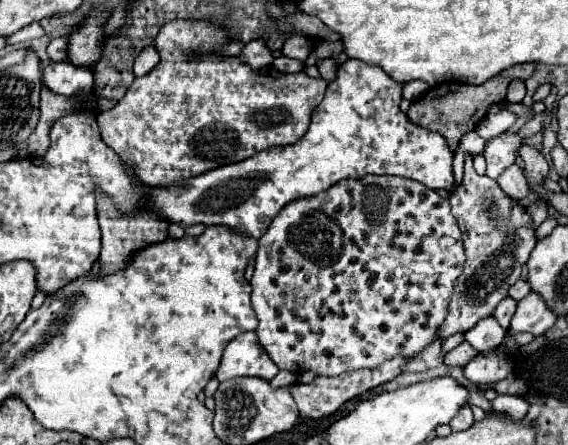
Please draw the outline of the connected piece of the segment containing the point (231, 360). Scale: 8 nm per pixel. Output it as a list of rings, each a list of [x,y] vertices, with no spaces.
[[[242,333],[238,335],[224,351],[220,367],[218,367],[218,381],[228,381],[234,377],[262,377],[270,381],[278,373],[278,365],[268,357],[262,349],[256,333]]]

